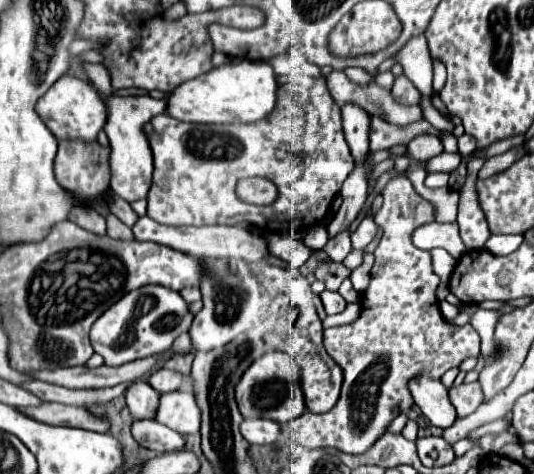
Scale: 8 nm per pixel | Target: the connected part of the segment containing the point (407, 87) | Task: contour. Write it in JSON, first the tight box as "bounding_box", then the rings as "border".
{"bounding_box":[391,75,421,105],"border":[[[405,75],[395,79],[395,85],[393,85],[391,93],[393,93],[393,99],[397,99],[397,103],[419,105],[419,101],[421,101],[421,93],[417,91],[417,87]]]}

